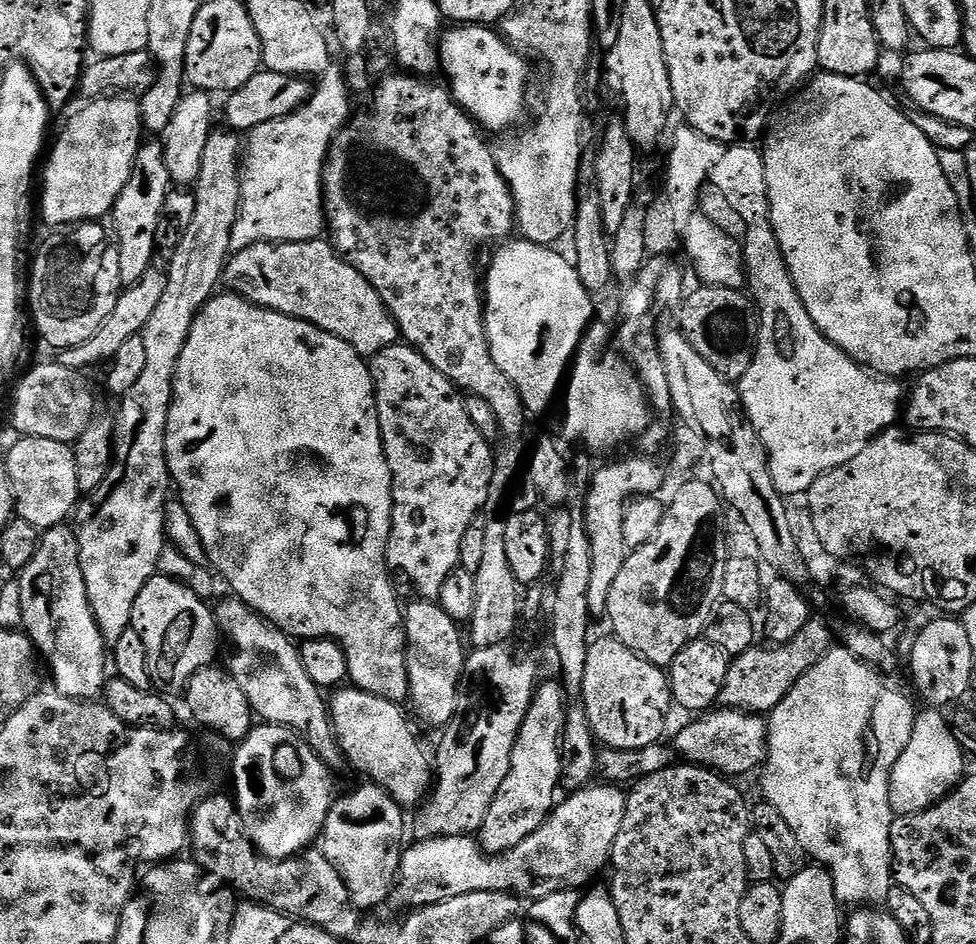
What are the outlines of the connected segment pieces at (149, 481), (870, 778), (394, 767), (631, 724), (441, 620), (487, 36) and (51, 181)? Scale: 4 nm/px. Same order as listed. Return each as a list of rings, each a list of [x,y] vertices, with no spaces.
[[[199,90],[189,91],[178,104],[178,110],[174,114],[174,118],[168,127],[166,135],[163,137],[164,157],[166,158],[166,168],[170,170],[170,178],[177,185],[192,184],[196,180],[196,209],[192,212],[192,221],[187,221],[184,234],[180,238],[180,244],[176,247],[175,252],[171,253],[170,260],[172,265],[167,265],[166,271],[168,281],[166,282],[166,294],[162,294],[162,302],[158,302],[158,307],[154,310],[154,315],[150,317],[150,322],[146,322],[142,333],[146,342],[146,367],[143,374],[138,378],[134,390],[130,390],[130,394],[126,394],[119,401],[120,417],[114,420],[114,463],[112,469],[108,471],[107,478],[102,482],[102,486],[98,486],[98,490],[91,493],[79,505],[78,511],[75,513],[74,520],[80,523],[80,528],[75,529],[78,538],[78,550],[80,551],[80,565],[82,566],[82,574],[86,578],[86,586],[88,587],[88,601],[92,607],[92,613],[96,615],[98,626],[104,631],[104,639],[109,645],[116,644],[118,638],[122,638],[122,634],[127,628],[132,627],[132,611],[134,610],[134,602],[138,602],[138,594],[142,594],[142,586],[146,586],[146,582],[150,582],[153,576],[157,575],[159,566],[159,556],[166,547],[165,535],[165,505],[170,500],[168,488],[170,492],[170,477],[168,474],[168,459],[164,453],[164,435],[166,434],[166,422],[168,421],[168,407],[172,405],[172,387],[174,386],[174,378],[176,377],[176,367],[178,366],[178,358],[182,354],[182,346],[186,342],[186,338],[190,334],[190,326],[194,326],[194,318],[204,308],[204,303],[212,299],[217,291],[216,287],[221,287],[222,277],[224,274],[224,265],[230,259],[232,252],[232,231],[236,226],[236,220],[240,217],[240,178],[242,175],[242,140],[237,133],[231,130],[223,130],[224,132],[216,132],[212,136],[212,100],[213,97],[209,93]]]
[[[834,646],[826,653],[819,662],[778,702],[778,706],[767,717],[768,725],[768,759],[763,765],[764,772],[764,796],[767,803],[772,804],[778,809],[778,814],[786,818],[790,830],[798,834],[798,842],[802,842],[802,850],[805,857],[812,856],[817,865],[827,868],[836,884],[836,898],[841,905],[856,904],[852,906],[880,906],[885,903],[894,886],[894,873],[892,870],[892,843],[890,842],[890,826],[895,820],[895,813],[889,802],[889,784],[891,782],[891,773],[893,768],[904,752],[913,732],[914,719],[916,715],[916,706],[910,702],[909,698],[900,691],[884,684],[885,677],[877,669],[872,668],[869,664],[863,664],[860,660],[854,658],[848,649],[843,646]]]
[[[355,686],[341,687],[333,696],[336,697],[331,697],[330,700],[332,729],[336,731],[336,741],[340,743],[345,761],[349,765],[353,764],[371,783],[377,784],[379,788],[385,788],[390,794],[390,798],[394,798],[394,802],[398,802],[401,808],[415,809],[429,795],[430,789],[433,787],[434,768],[430,763],[429,753],[428,756],[424,753],[419,738],[412,733],[412,724],[408,721],[409,713],[407,711],[404,713],[400,709],[403,707],[397,701],[378,698]]]
[[[605,634],[601,640],[593,639],[586,654],[586,674],[584,675],[584,705],[592,733],[601,745],[622,750],[638,750],[650,746],[661,739],[668,711],[674,708],[672,691],[668,685],[668,673],[656,664],[642,658],[630,650],[621,640]]]
[[[419,598],[413,601],[409,608],[407,605],[403,609],[406,641],[404,663],[408,666],[408,695],[413,708],[411,711],[420,715],[422,723],[440,730],[456,713],[458,686],[466,659],[466,640],[462,635],[461,625],[452,620],[450,614],[440,608],[439,603]]]
[[[452,26],[441,35],[439,49],[440,67],[448,75],[451,94],[477,125],[489,133],[504,132],[523,118],[529,61],[499,31],[488,26]]]
[[[108,94],[93,99],[64,129],[52,148],[52,157],[43,165],[44,197],[39,197],[38,208],[44,211],[44,220],[48,224],[75,226],[85,222],[100,222],[111,213],[116,199],[122,194],[126,182],[136,165],[136,155],[142,143],[146,129],[140,116],[140,106],[135,99],[124,94]]]

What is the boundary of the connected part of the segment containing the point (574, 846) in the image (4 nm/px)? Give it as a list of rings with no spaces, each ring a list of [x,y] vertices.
[[[589,786],[573,791],[569,800],[561,799],[552,809],[548,821],[538,826],[538,830],[534,830],[534,834],[530,834],[526,842],[518,842],[514,850],[489,855],[481,848],[479,839],[472,836],[437,836],[433,840],[409,843],[400,857],[394,904],[404,908],[403,910],[425,908],[431,904],[446,902],[446,898],[458,898],[458,894],[474,894],[478,890],[510,892],[513,896],[519,896],[521,901],[531,902],[546,898],[546,894],[558,894],[562,890],[587,889],[593,883],[591,880],[603,868],[605,871],[609,867],[614,840],[618,838],[618,830],[622,830],[622,822],[626,818],[625,793],[616,786],[596,787]]]

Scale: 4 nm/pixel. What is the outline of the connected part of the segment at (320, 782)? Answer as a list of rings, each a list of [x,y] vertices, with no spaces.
[[[263,722],[257,723],[253,727],[252,732],[245,740],[239,741],[238,747],[235,749],[232,757],[232,771],[230,773],[231,783],[236,783],[236,792],[234,791],[234,799],[236,802],[236,809],[240,811],[240,823],[244,825],[244,833],[248,836],[248,840],[255,846],[257,853],[261,856],[269,856],[272,860],[285,860],[291,856],[297,856],[300,852],[311,849],[312,844],[321,839],[324,831],[324,823],[328,817],[328,811],[332,808],[334,793],[332,793],[332,776],[328,765],[321,762],[318,754],[314,754],[314,750],[307,742],[296,735],[289,728],[282,724],[266,724]]]

